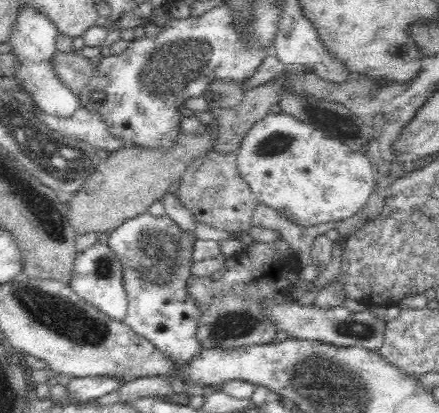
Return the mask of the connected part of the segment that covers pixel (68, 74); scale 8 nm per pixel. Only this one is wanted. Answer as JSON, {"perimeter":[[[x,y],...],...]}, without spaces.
{"perimeter":[[[59,50],[53,57],[57,77],[61,78],[61,82],[71,88],[71,92],[75,95],[78,95],[87,85],[90,75],[93,73],[91,62],[91,59],[83,57],[83,55]]]}

